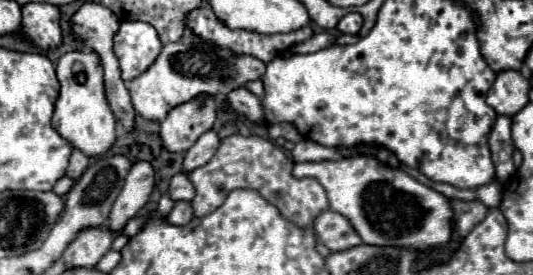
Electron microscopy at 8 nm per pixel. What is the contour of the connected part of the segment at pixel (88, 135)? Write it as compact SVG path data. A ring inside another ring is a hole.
M69 51L57 61L57 79L61 91L55 103L53 129L65 137L75 149L85 151L85 155L95 157L105 153L115 141L115 117L105 97L103 67L95 51Z

